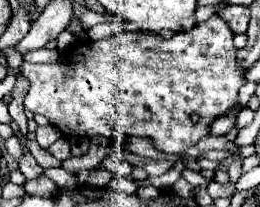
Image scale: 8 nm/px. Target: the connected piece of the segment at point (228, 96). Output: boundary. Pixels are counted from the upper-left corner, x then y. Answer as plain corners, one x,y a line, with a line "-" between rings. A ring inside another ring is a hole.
212,16
208,22
200,24
200,26
194,26
192,30
188,32
180,32
180,34
174,34
172,38
160,38
158,34
144,34
144,32
118,32
110,38
104,38
104,40
98,40
98,42
80,42
76,46
76,54
74,58
68,62
68,70
66,70
66,80
64,76
60,76
60,64
30,64
30,62
22,62
20,66
20,74
28,78
30,82
30,90
24,98
24,106
28,110
32,110
34,114
42,114
46,116
56,128
62,130
62,134
66,138
74,138
74,136
86,136
86,138
92,138
92,136
108,136
110,140
117,143
124,144
128,136
124,135
128,130
130,130
130,136
148,136
154,140
154,146
156,150
160,152
166,152
166,154
180,154
184,152
186,148
194,146
198,140
206,138
208,136
208,126
212,124
212,120
216,120
218,116
224,116
226,110
238,100
238,90
240,86
244,84
244,70
240,70
236,66
236,48
232,44
232,30
228,28
228,24
216,16
-
198,114
200,116
200,122
194,122
192,116

